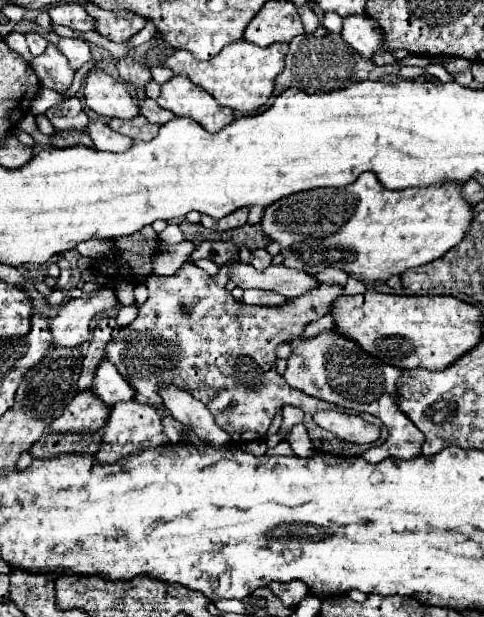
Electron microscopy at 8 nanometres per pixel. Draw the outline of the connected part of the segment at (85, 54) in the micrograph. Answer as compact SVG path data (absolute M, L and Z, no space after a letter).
M60 37L58 41L58 49L66 55L70 67L76 71L78 67L82 67L86 61L90 61L90 47L86 41L82 39L70 39L70 37Z

